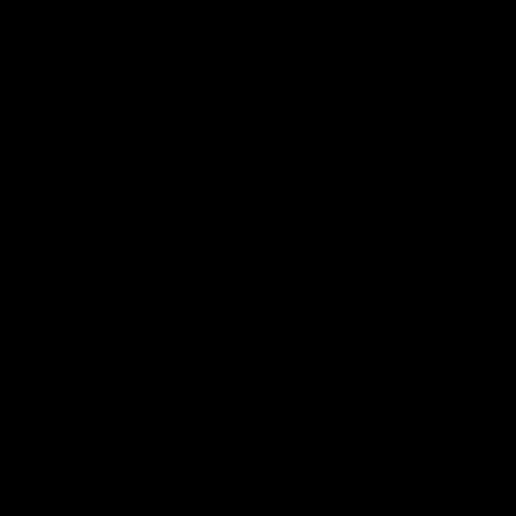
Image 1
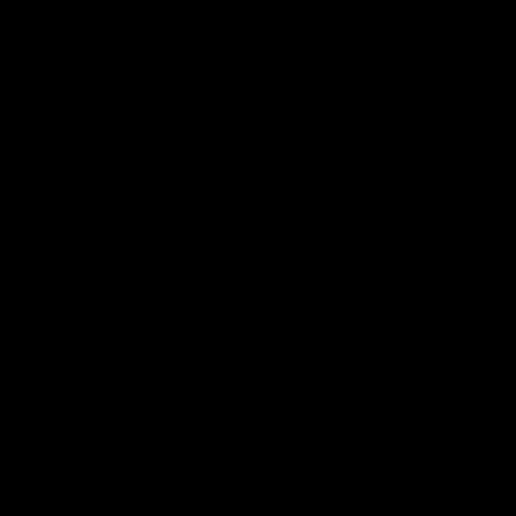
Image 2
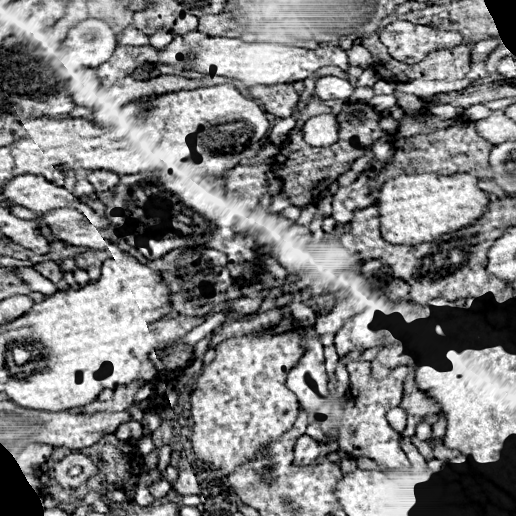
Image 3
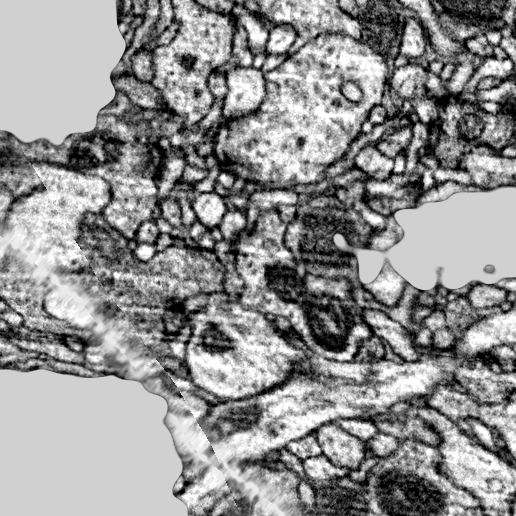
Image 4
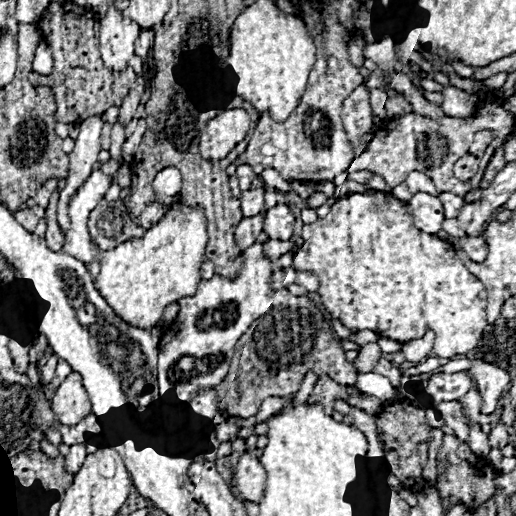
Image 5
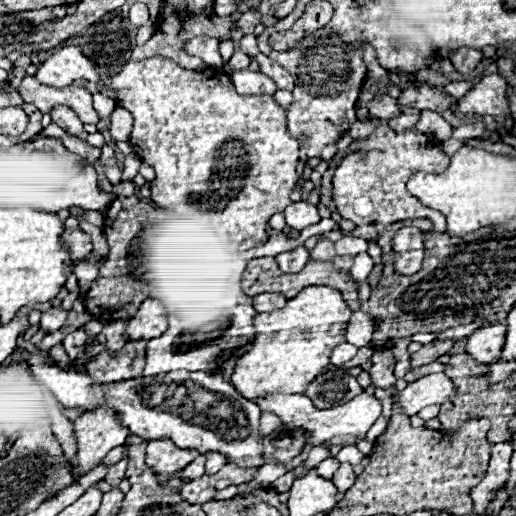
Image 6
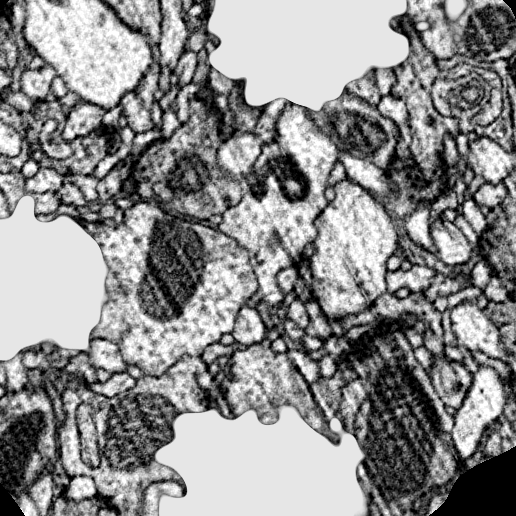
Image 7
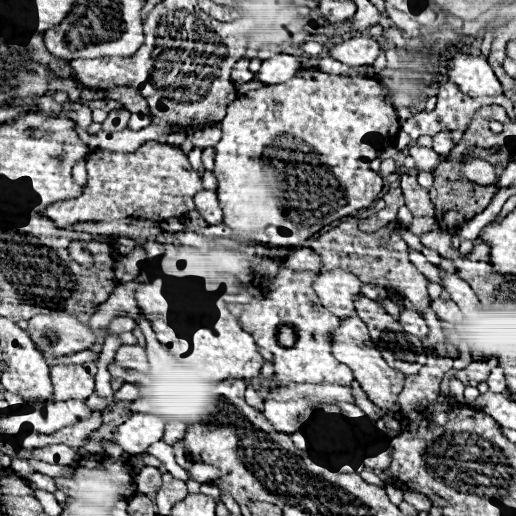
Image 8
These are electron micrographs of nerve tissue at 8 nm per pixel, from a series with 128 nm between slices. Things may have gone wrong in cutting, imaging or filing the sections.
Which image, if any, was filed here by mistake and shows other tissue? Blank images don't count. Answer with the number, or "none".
none

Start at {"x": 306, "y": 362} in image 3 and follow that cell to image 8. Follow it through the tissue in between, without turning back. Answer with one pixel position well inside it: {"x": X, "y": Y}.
{"x": 283, "y": 67}

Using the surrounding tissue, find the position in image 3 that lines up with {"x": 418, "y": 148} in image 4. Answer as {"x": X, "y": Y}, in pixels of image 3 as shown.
{"x": 141, "y": 421}

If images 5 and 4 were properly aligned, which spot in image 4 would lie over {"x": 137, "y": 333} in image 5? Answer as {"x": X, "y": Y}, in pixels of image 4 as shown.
{"x": 283, "y": 365}

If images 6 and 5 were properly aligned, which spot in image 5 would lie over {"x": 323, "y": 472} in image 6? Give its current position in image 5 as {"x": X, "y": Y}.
{"x": 29, "y": 249}

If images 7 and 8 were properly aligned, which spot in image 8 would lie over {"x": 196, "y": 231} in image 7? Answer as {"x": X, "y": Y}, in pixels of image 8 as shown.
{"x": 316, "y": 224}

